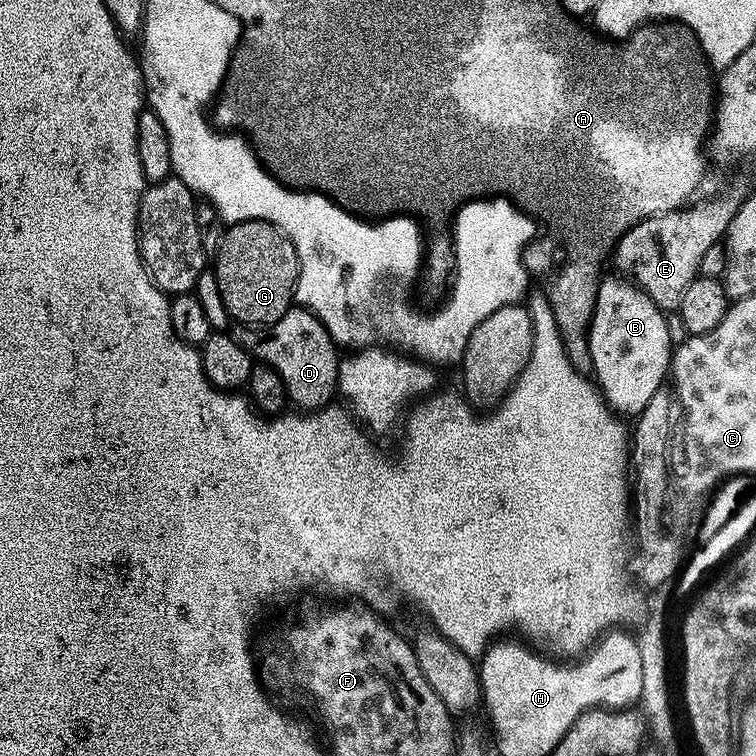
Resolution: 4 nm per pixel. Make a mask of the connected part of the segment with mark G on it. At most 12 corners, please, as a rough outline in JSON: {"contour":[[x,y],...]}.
{"contour":[[265,220],[231,224],[213,272],[231,319],[293,307],[296,245]]}

